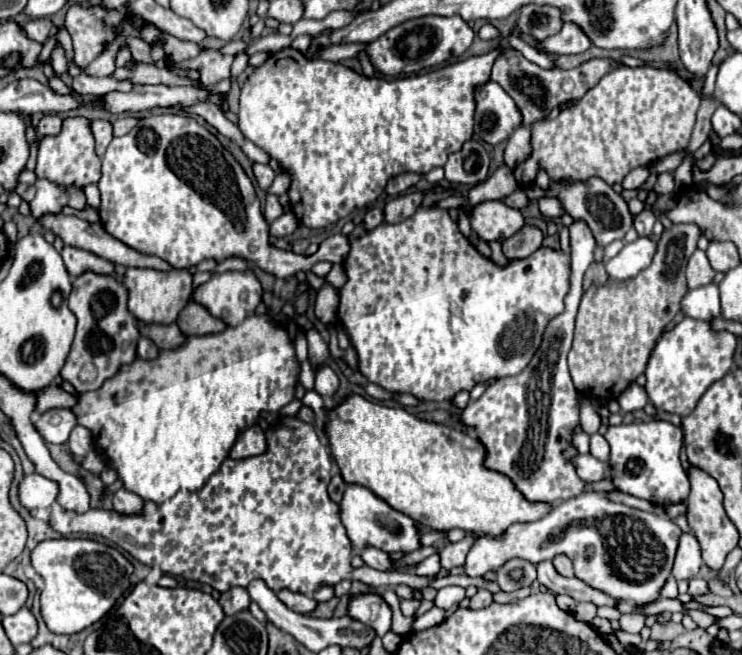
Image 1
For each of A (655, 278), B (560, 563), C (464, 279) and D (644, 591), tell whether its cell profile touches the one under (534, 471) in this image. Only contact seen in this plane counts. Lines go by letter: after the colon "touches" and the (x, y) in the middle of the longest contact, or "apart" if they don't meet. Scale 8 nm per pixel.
A: touches (571, 344)
B: apart
C: touches (546, 326)
D: touches (568, 498)

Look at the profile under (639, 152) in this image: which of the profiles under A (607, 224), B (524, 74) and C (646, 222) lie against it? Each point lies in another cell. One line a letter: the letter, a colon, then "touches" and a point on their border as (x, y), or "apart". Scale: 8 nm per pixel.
A: touches (583, 179)
B: touches (599, 80)
C: apart

